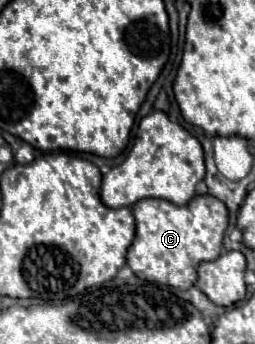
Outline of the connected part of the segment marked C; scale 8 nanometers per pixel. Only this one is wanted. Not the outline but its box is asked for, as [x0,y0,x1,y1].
[128,195,228,289]

